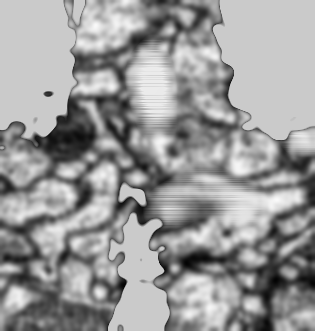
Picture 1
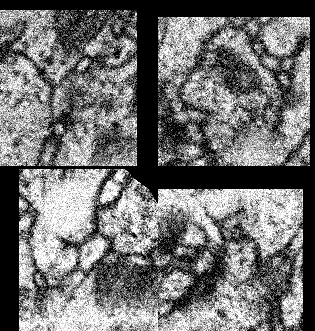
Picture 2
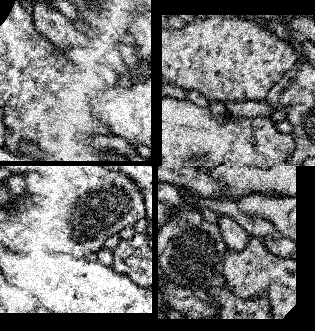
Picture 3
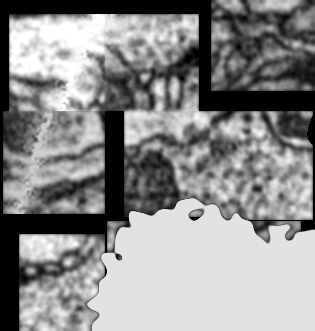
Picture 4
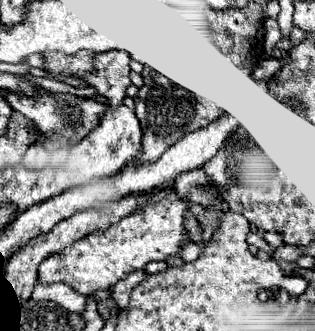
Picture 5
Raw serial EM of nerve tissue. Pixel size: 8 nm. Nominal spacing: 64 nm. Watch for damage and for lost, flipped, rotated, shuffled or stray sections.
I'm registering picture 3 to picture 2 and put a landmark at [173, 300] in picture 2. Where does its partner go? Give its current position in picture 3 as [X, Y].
[33, 20]

